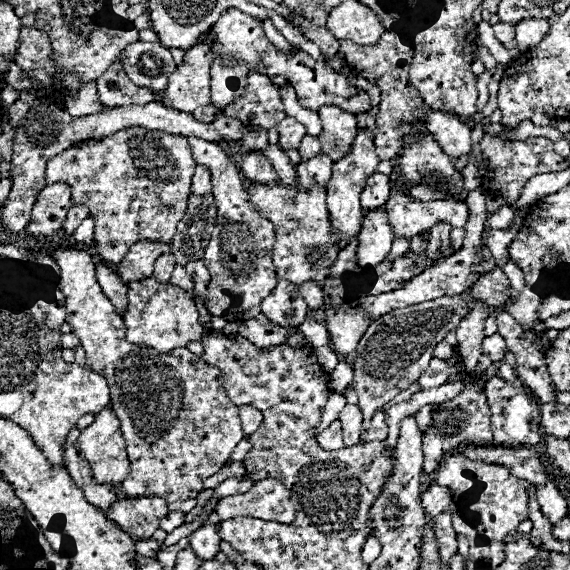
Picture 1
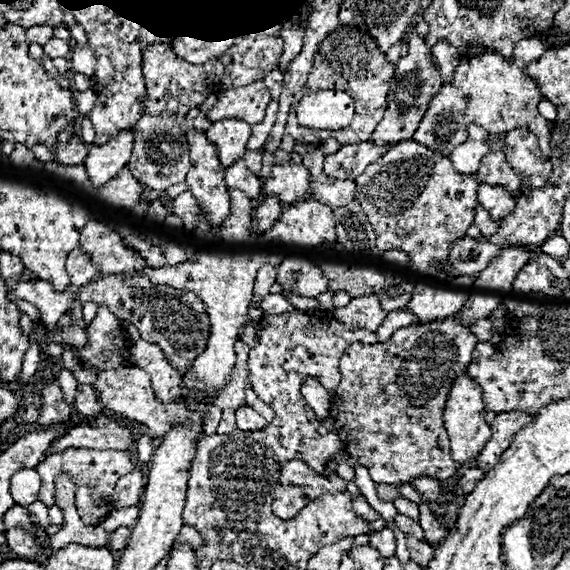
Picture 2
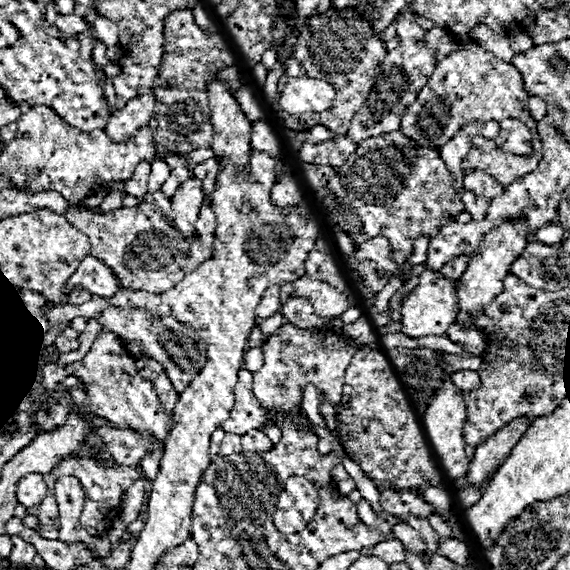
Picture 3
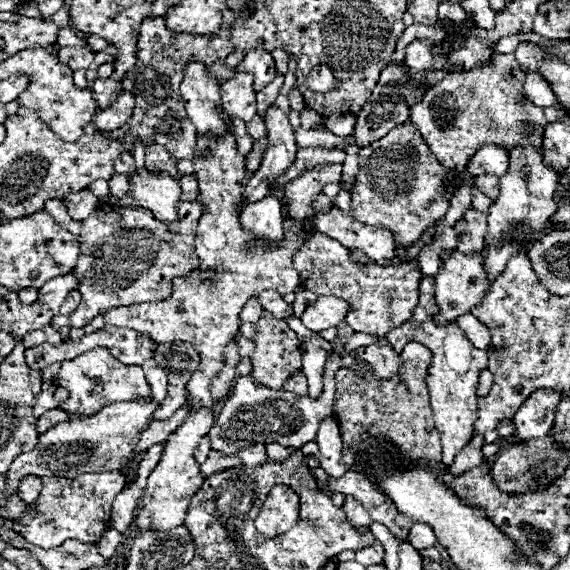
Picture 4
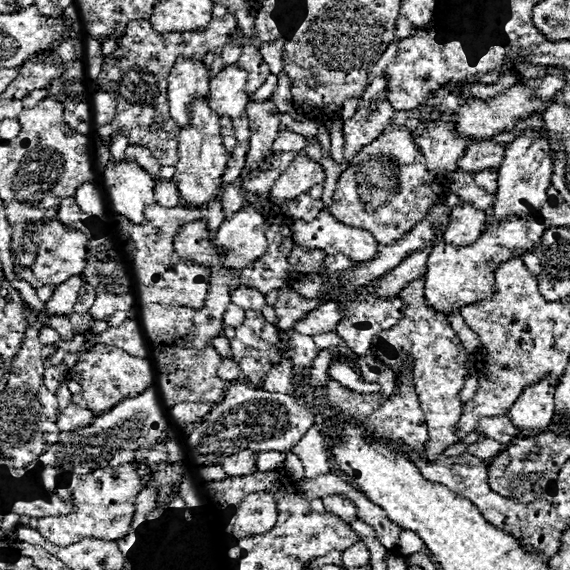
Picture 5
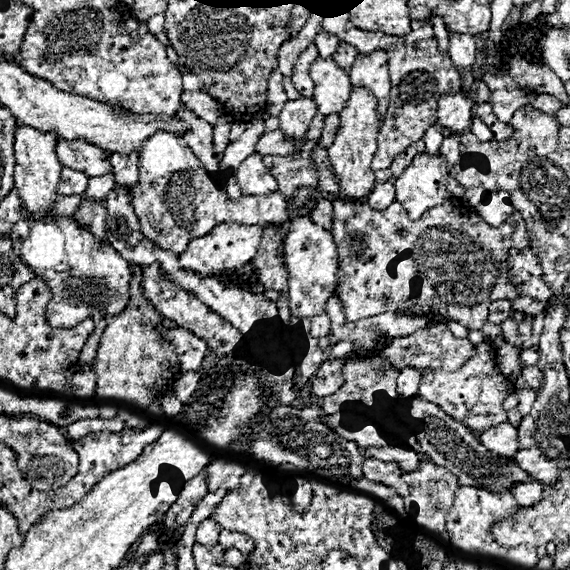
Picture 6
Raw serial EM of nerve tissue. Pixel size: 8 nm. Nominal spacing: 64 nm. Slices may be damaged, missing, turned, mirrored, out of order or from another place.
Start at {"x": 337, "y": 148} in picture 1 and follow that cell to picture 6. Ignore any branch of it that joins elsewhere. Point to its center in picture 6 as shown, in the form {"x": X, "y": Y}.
{"x": 331, "y": 90}

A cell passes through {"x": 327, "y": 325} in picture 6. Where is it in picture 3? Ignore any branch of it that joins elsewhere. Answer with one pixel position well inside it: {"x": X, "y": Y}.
{"x": 270, "y": 304}

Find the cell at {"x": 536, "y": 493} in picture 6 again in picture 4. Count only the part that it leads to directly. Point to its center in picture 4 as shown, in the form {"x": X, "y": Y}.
{"x": 31, "y": 485}

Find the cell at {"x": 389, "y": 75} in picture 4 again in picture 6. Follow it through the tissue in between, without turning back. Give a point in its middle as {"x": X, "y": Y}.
{"x": 199, "y": 138}

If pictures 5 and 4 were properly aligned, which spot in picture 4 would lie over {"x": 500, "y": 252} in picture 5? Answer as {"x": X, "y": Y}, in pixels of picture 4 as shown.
{"x": 506, "y": 251}

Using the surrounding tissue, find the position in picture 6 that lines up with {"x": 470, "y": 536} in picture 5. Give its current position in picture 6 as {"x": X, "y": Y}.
{"x": 96, "y": 520}

